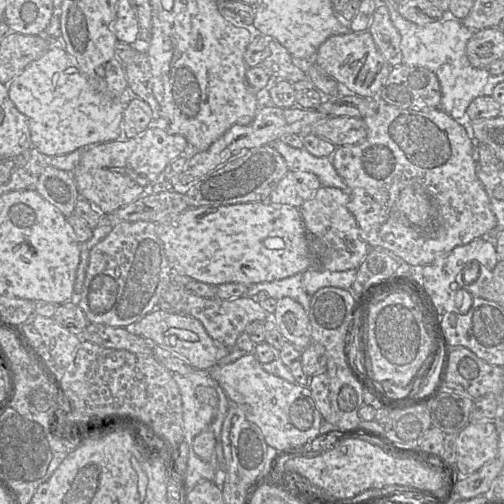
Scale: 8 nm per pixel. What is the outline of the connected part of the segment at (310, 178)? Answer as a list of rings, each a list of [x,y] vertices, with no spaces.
[[[289,170],[272,190],[268,202],[299,208],[321,186],[319,178],[312,172]]]

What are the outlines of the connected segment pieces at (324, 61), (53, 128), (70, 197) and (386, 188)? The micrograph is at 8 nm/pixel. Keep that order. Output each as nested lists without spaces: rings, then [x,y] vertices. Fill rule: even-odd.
[[[368,30],[329,37],[319,46],[315,63],[340,84],[340,90],[367,98],[378,96],[391,69]]]
[[[53,47],[29,64],[7,84],[8,96],[28,121],[32,148],[44,156],[69,154],[83,147],[117,141],[122,136],[122,120],[127,103],[111,100],[97,92],[81,72],[75,59],[61,47]]]
[[[47,166],[38,178],[35,191],[65,217],[74,214],[80,195],[71,173]]]
[[[381,99],[377,113],[373,116],[367,116],[363,118],[363,121],[367,126],[366,138],[362,142],[354,145],[337,147],[331,156],[331,161],[336,172],[347,185],[347,190],[350,194],[348,209],[355,217],[360,230],[361,238],[368,244],[369,248],[383,248],[393,253],[404,263],[414,266],[425,266],[432,263],[436,258],[447,254],[456,246],[465,245],[475,239],[484,237],[488,232],[490,232],[497,226],[497,219],[490,207],[489,196],[485,191],[481,181],[477,177],[477,163],[475,161],[475,142],[472,137],[470,137],[469,133],[467,133],[463,121],[456,121],[439,107],[423,110],[401,109],[389,105],[384,101],[381,101]],[[407,187],[413,188],[417,192],[422,192],[430,200],[430,203],[433,206],[433,230],[436,234],[435,236],[428,237],[423,233],[419,232],[417,228],[413,228],[404,216],[404,214],[397,208],[398,195],[401,190]]]

